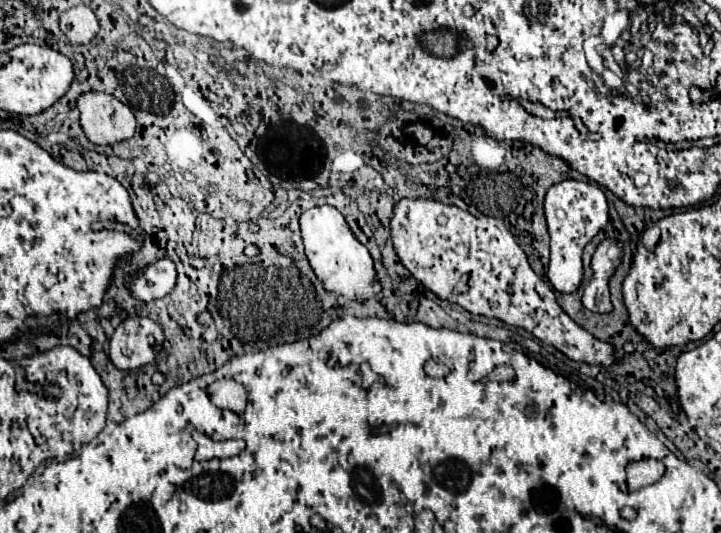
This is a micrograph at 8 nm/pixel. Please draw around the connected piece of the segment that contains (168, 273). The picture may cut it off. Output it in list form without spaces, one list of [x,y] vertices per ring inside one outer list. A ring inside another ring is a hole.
[[[159,259],[153,265],[149,265],[141,277],[127,279],[127,285],[131,287],[131,293],[141,301],[153,301],[159,297],[165,297],[177,279],[175,265],[167,259]]]

